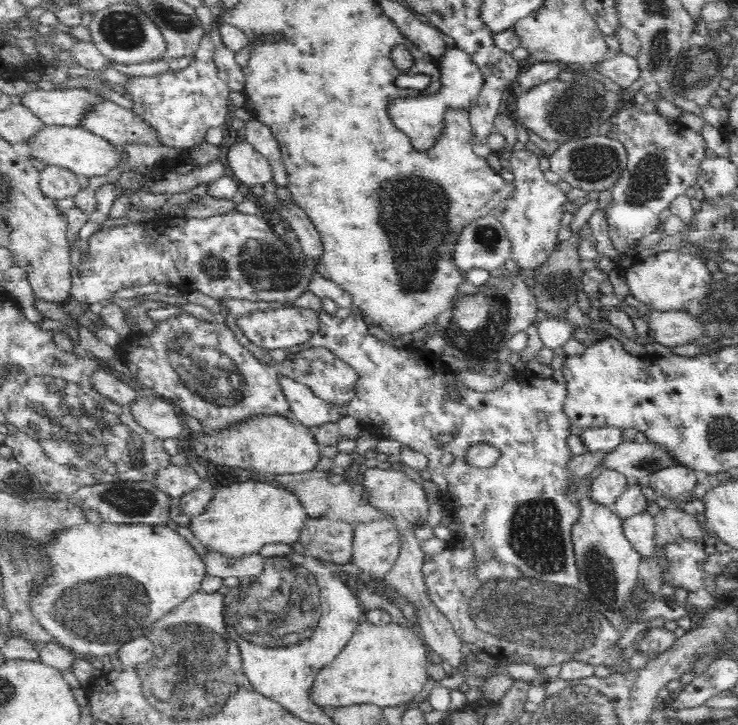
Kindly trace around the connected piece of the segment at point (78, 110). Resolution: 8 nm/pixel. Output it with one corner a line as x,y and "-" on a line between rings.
86,88
22,92
20,100
44,126
75,127
89,105
102,100
102,94

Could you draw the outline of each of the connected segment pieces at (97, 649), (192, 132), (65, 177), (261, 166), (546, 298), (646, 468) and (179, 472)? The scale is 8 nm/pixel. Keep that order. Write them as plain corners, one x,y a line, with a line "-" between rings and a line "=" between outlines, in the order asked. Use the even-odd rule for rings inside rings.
102,521
100,524
88,523
68,528
68,531
56,536
53,544
48,544
48,560
52,561
52,574
36,584
38,590
32,592
32,612
39,616
44,629
56,637
57,643
89,659
119,654
122,645
142,636
156,620
164,618
184,600
200,592
207,574
205,559
202,560
190,543
168,525
=
206,32
190,66
184,70
168,69
152,76
128,76
124,82
125,97
132,102
131,111
153,130
158,145
178,152
175,158
160,164
168,172
172,166
191,158
190,151
205,142
210,128
224,128
228,111
233,108
228,97
230,89
219,77
213,59
214,47
211,36
=
46,167
42,170
39,184
42,195
48,201
76,197
76,194
82,189
74,173
57,167
=
240,137
229,148
227,161
236,176
236,180
244,190
268,184
274,179
273,170
268,160
258,154
250,144
=
578,236
558,244
558,248
550,254
550,257
543,265
540,265
534,272
534,287
530,287
530,292
537,300
537,308
545,311
550,319
560,322
567,321
568,308
570,305
579,302
578,292
583,286
584,268
580,266
580,256
578,254
580,240
=
622,441
616,449
606,453
599,464
602,468
609,468
634,476
640,481
645,481
651,472
660,470
671,464
680,464
660,449
656,444
636,441
=
170,464
159,468
152,482
160,492
164,492
171,499
183,497
187,492
200,486
206,486
190,466
176,466

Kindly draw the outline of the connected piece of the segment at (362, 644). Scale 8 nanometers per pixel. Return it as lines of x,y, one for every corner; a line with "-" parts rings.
362,618
340,655
318,672
312,690
312,699
320,708
344,707
352,704
376,704
382,708
396,707
412,701
414,696
424,688
424,684
429,680
427,667
428,646
416,626
412,624
402,626
393,621
374,624

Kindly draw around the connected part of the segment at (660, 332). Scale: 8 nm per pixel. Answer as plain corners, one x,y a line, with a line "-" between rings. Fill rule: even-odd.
650,309
650,314
644,317
648,323
648,334
654,336
654,342
670,348
697,340
707,326
700,323
700,319
682,310
660,312

